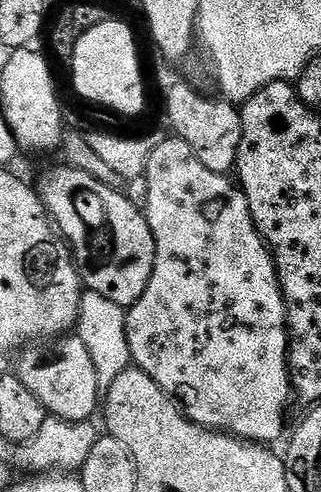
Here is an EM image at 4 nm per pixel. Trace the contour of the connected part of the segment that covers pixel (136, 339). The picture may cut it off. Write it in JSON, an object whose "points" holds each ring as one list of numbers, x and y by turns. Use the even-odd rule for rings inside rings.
{"points":[[175,138,161,139,160,145,150,154,148,168,143,176,150,186,150,198,146,215,148,225,154,234,154,246,156,257,154,258,154,274,146,286,146,294,138,298,132,307,127,309,126,318,126,342,129,343,132,364,142,369,162,390,171,396,180,405,183,413,188,419,193,420,198,426,211,428,213,432,226,432,229,436,238,436,242,440,250,440,254,444,265,446,275,445,275,440,284,432,284,411,288,408,288,399,293,399,294,389,288,363,288,307,284,305,284,295,280,289,280,279,276,273,276,263,272,257,264,239,258,234,254,226,254,218,250,214,248,199,244,196,244,189,228,181,229,177,223,172,209,170,202,166,186,146,186,142]]}

